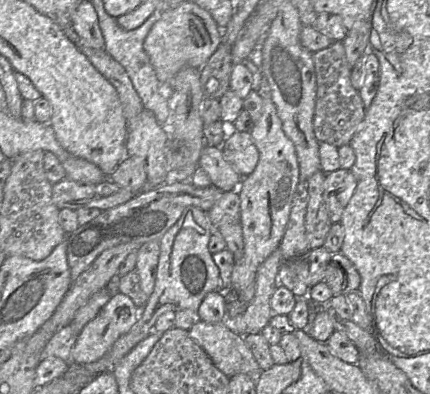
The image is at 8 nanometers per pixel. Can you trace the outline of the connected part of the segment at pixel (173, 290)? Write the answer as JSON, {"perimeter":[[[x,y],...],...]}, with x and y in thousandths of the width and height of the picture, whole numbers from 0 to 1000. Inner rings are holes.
{"perimeter":[[[451,523],[435,525],[412,563],[372,607],[372,647],[363,683],[358,736],[335,784],[326,787],[319,817],[293,848],[274,858],[258,886],[230,914],[186,924],[200,949],[233,949],[260,944],[270,926],[326,865],[353,840],[370,802],[388,789],[442,784],[451,792],[493,739],[514,731],[512,688],[495,662],[493,642],[484,632],[486,609],[498,591],[484,538]]]}

